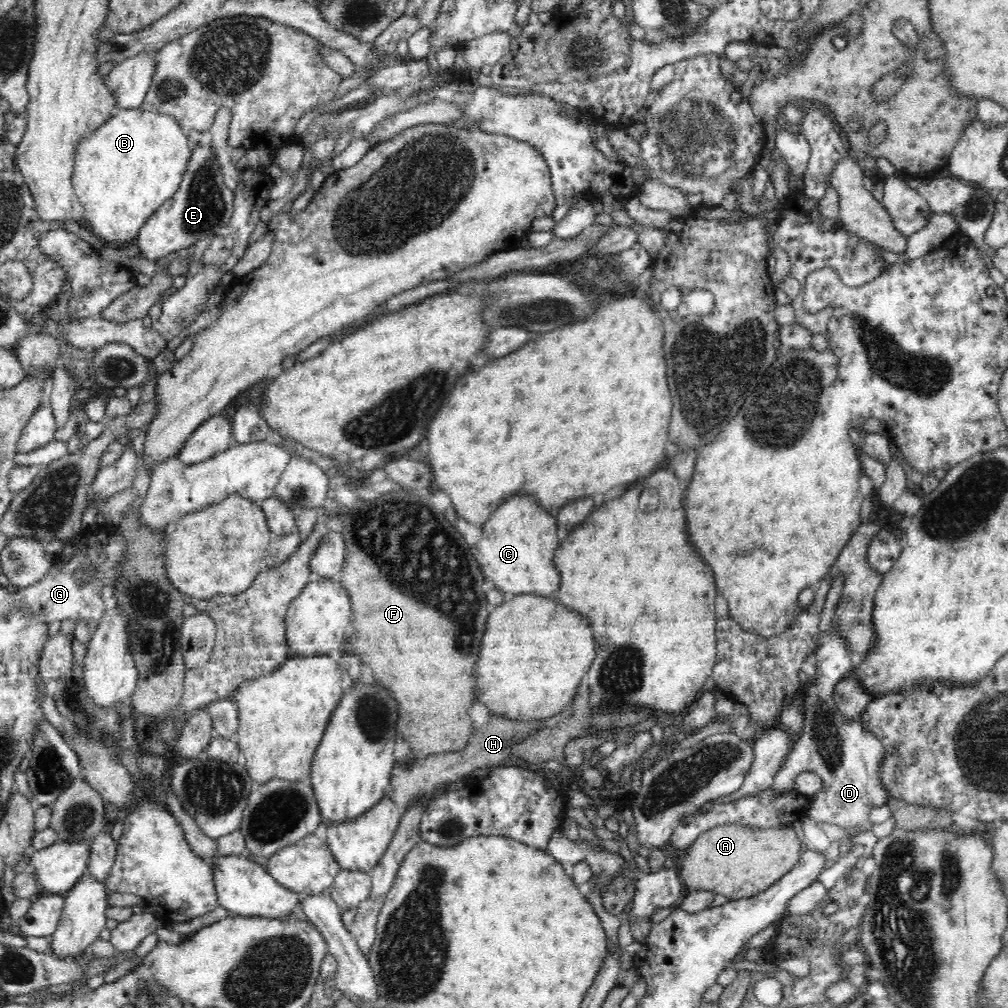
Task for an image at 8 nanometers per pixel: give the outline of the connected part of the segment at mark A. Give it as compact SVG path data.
M724 823L700 834L694 843L686 848L686 855L678 858L680 878L690 891L710 890L722 894L729 900L751 897L771 887L788 874L800 860L803 840L790 825L777 827L752 827L746 823Z

